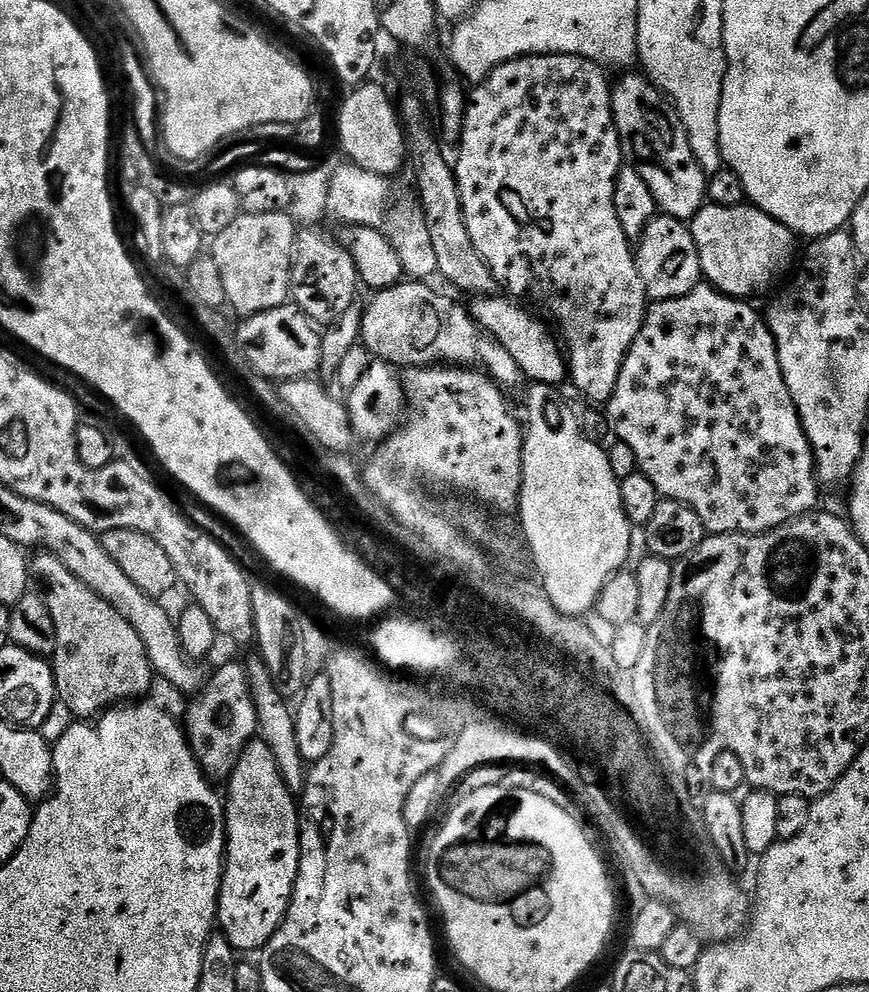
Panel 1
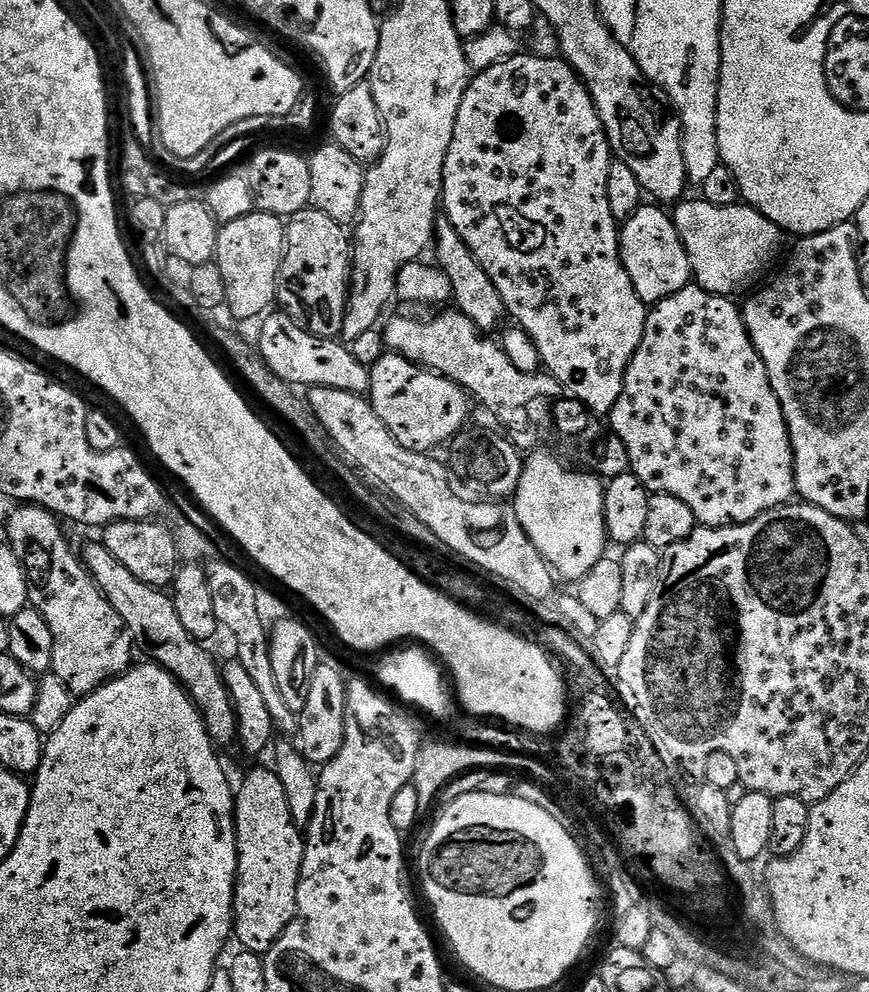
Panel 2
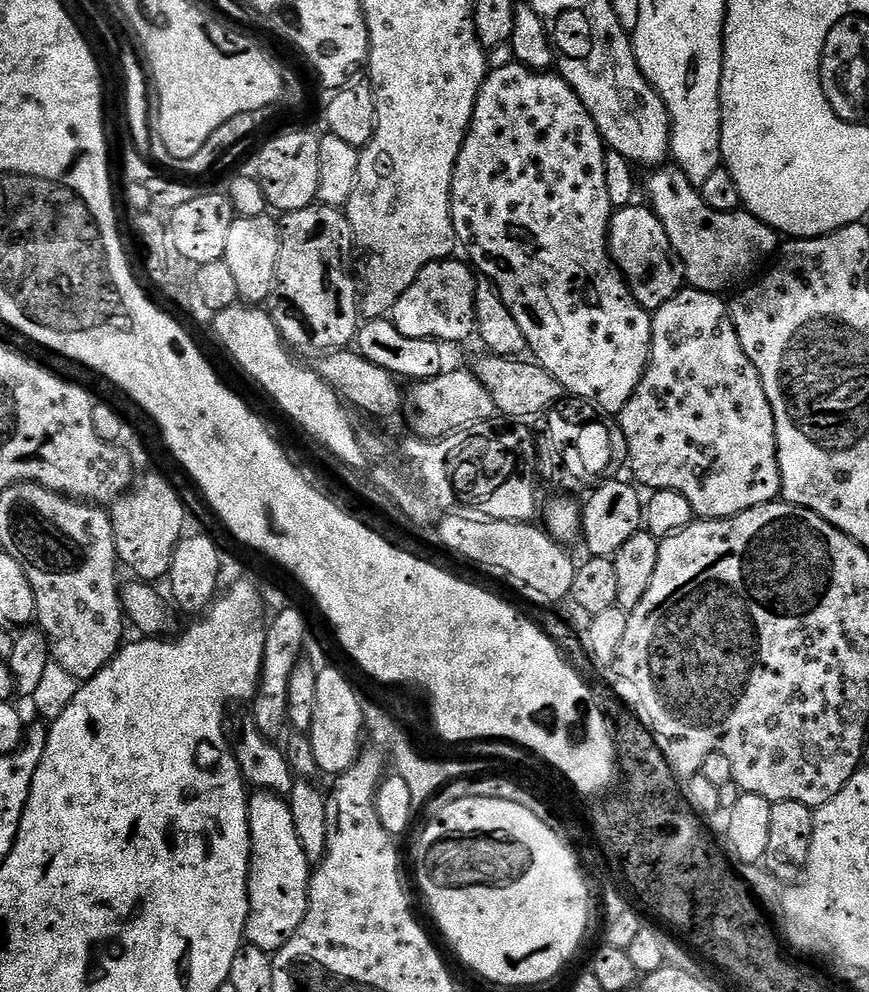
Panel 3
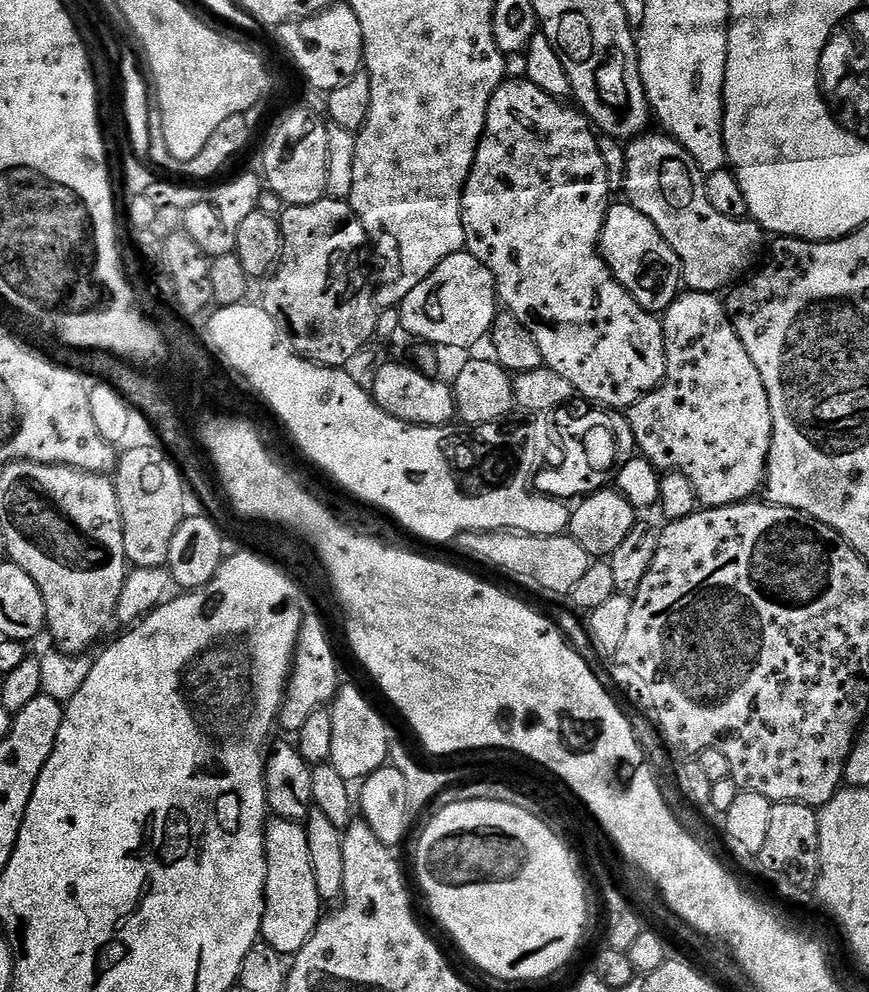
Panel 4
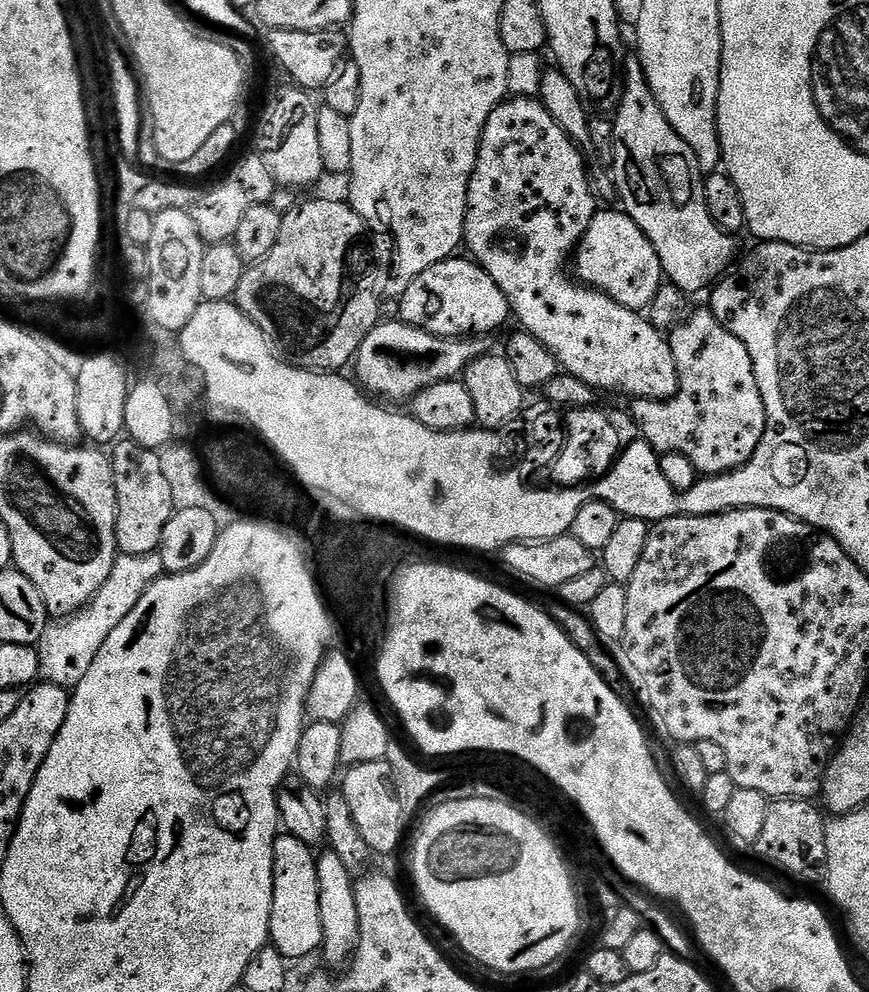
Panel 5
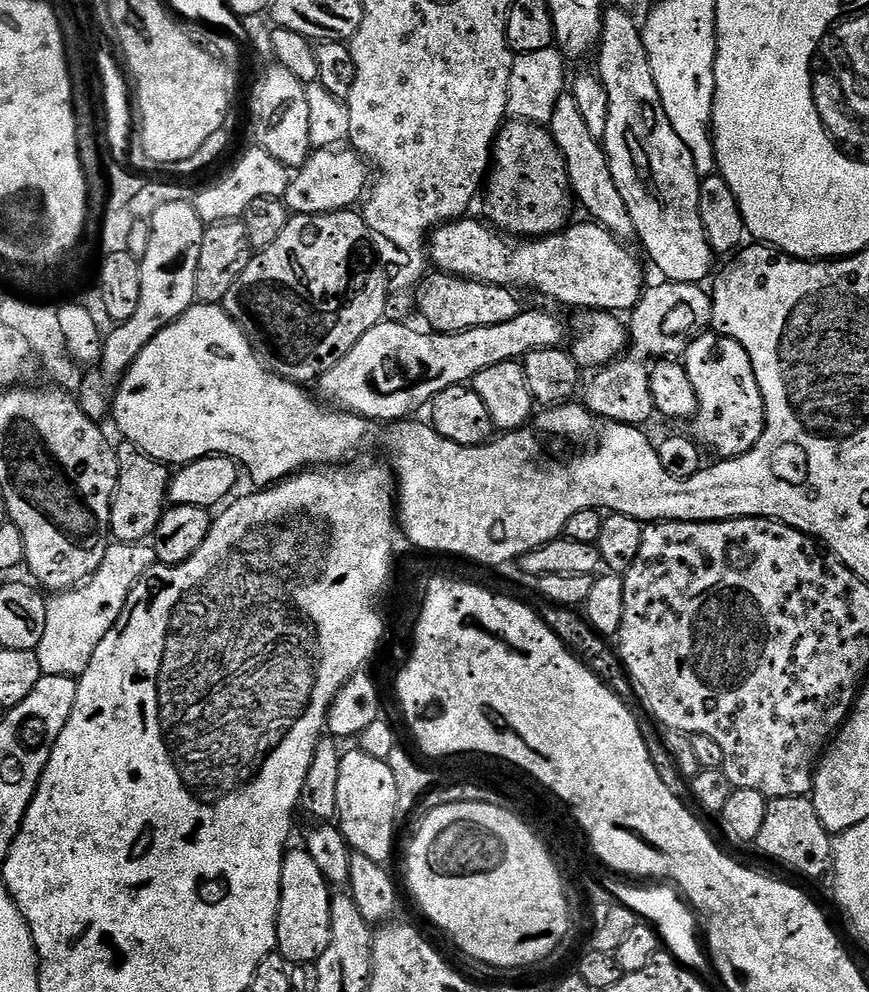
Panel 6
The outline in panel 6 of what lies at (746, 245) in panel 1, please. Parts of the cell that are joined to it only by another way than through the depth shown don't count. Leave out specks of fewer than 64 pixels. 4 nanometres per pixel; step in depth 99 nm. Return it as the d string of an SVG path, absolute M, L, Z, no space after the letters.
M609 6L603 11L604 25L598 45L598 75L606 86L606 94L610 94L610 114L606 117L606 134L602 141L610 162L610 174L614 174L614 183L618 185L626 210L630 210L630 218L634 218L636 240L648 251L653 266L662 274L660 276L674 283L700 284L713 275L714 259L706 230L702 226L702 214L698 214L702 178L696 172L690 150L686 150L682 138L674 134L674 126L670 126L670 118L666 118L666 110L662 110L662 98L658 98L658 86L654 86L654 74L650 71L650 58L646 54L641 25L638 20L636 24L631 11L623 8Z

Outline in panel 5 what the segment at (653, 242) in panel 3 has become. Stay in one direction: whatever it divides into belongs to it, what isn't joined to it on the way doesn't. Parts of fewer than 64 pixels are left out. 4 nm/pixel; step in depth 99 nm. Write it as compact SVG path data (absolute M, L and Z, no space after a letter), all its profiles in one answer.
M623 210L597 211L586 234L574 249L575 260L574 276L579 283L595 288L597 292L605 292L614 298L614 302L639 313L650 308L666 280L664 267L650 238L646 238L644 231Z

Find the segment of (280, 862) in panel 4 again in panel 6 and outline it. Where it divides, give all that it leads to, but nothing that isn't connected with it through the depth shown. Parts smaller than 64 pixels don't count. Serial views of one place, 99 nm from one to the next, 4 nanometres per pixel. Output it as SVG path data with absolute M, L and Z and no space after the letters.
M293 847L285 851L282 862L282 880L280 882L280 913L276 919L276 948L288 960L289 965L311 965L326 948L330 936L330 906L333 893L330 891L328 879L318 870L314 858L303 847Z

